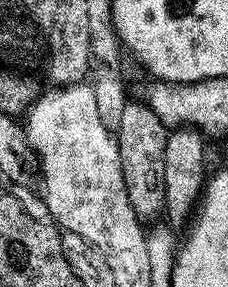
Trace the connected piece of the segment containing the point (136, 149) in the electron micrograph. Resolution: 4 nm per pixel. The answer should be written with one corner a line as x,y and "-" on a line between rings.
128,101
122,109
122,121
115,129
116,144
122,161
122,177
130,205
141,221
161,218
166,197
166,141
169,128
143,101

